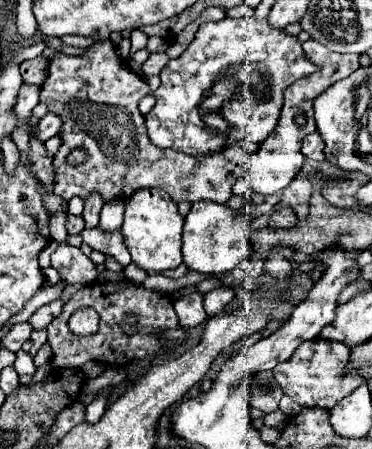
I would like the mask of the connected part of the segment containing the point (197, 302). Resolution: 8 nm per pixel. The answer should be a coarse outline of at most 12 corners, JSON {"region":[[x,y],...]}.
{"region":[[203,294],[175,300],[179,326],[199,326],[207,318]]}

